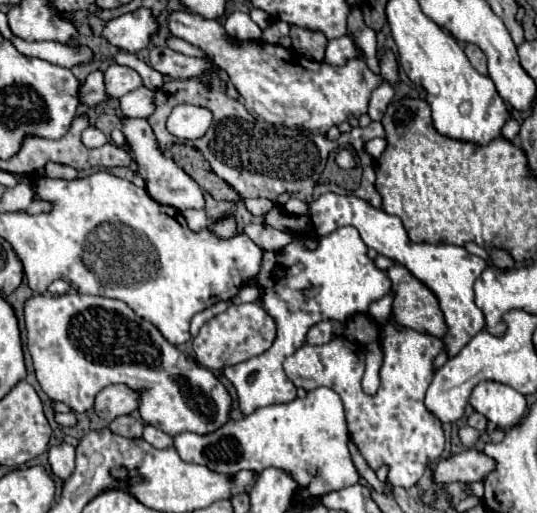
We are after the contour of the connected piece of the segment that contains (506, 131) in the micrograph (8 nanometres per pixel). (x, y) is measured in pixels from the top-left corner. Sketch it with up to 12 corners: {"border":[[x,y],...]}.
{"border":[[509,113],[501,135],[513,141],[519,133],[519,123]]}

